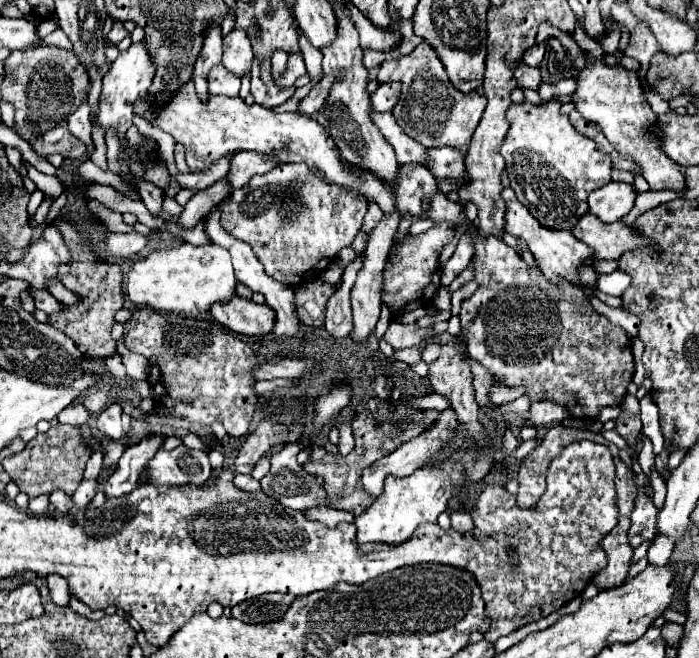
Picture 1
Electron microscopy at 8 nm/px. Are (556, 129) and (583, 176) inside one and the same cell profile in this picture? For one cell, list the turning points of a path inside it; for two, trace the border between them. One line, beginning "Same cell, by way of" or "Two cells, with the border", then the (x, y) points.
Same cell, by way of (565, 154)

